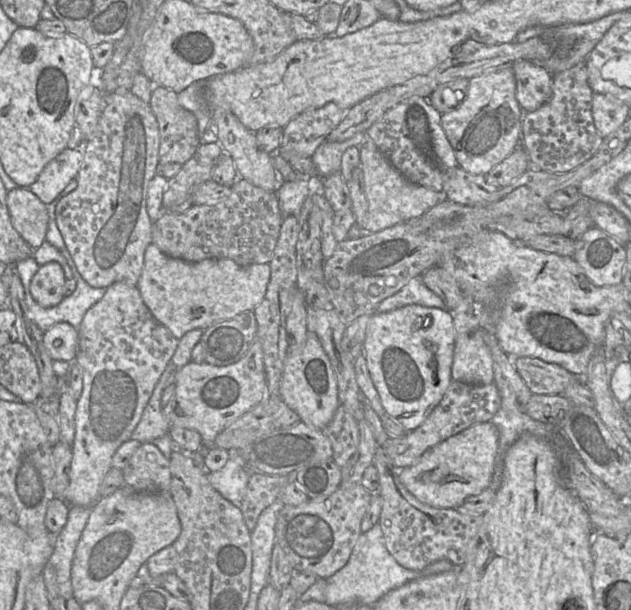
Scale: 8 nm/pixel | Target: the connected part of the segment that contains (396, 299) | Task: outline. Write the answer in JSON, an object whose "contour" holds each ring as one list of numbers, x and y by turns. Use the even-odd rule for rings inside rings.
{"contour":[[412,278,401,290,384,299,378,312,389,312,410,304,447,309,443,300,431,291,420,278]]}

